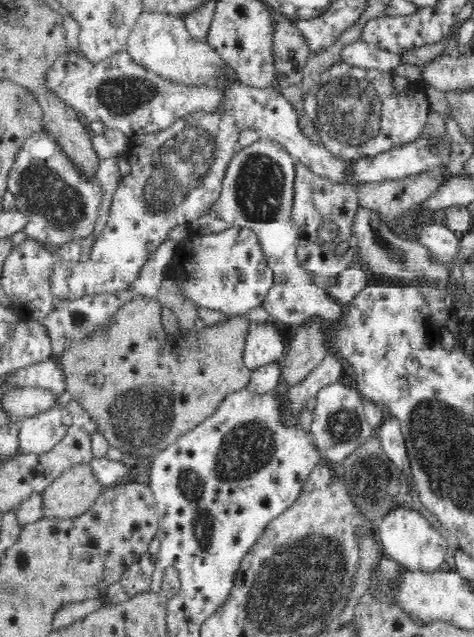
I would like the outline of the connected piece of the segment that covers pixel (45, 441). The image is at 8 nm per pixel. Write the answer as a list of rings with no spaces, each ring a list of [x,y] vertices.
[[[53,406],[18,423],[17,442],[21,453],[42,453],[52,449],[72,424],[65,408]]]

